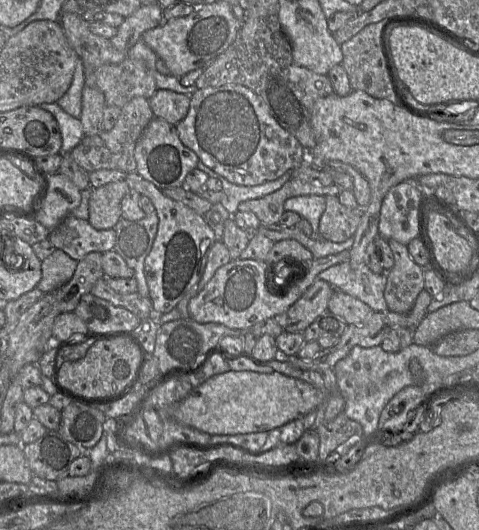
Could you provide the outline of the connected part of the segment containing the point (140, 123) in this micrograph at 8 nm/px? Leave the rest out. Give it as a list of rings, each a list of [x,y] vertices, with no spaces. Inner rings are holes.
[[[144,97],[133,98],[121,107],[121,114],[115,126],[92,136],[85,136],[71,151],[71,158],[87,172],[101,169],[115,169],[125,173],[136,172],[135,146],[144,129],[154,118],[149,100]]]

